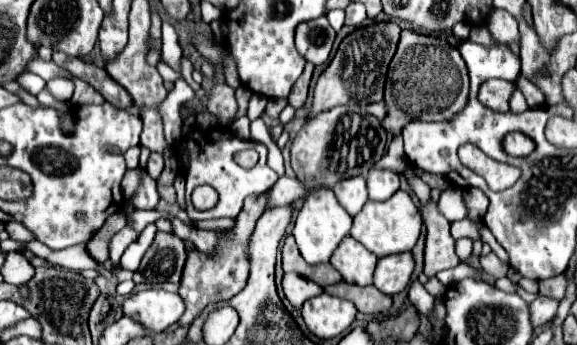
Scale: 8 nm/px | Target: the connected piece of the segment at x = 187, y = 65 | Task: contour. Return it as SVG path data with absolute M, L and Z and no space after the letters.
M184 56L181 59L181 74L185 81L191 86L191 88L194 91L197 91L200 89L201 85L196 83L192 78L192 72L194 68L192 63L189 61L189 59L185 58Z

